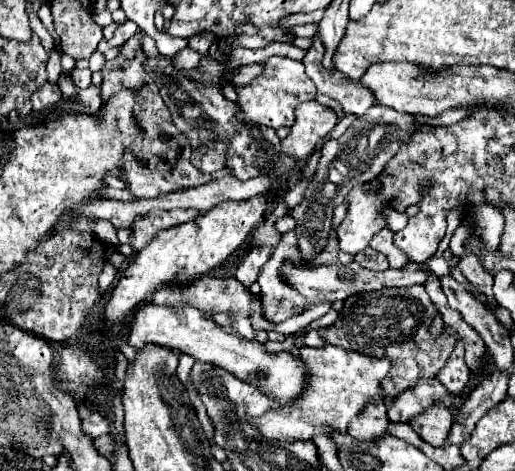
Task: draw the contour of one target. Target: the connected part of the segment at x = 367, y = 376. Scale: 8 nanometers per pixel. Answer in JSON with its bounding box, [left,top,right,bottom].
[252,344,392,440]

